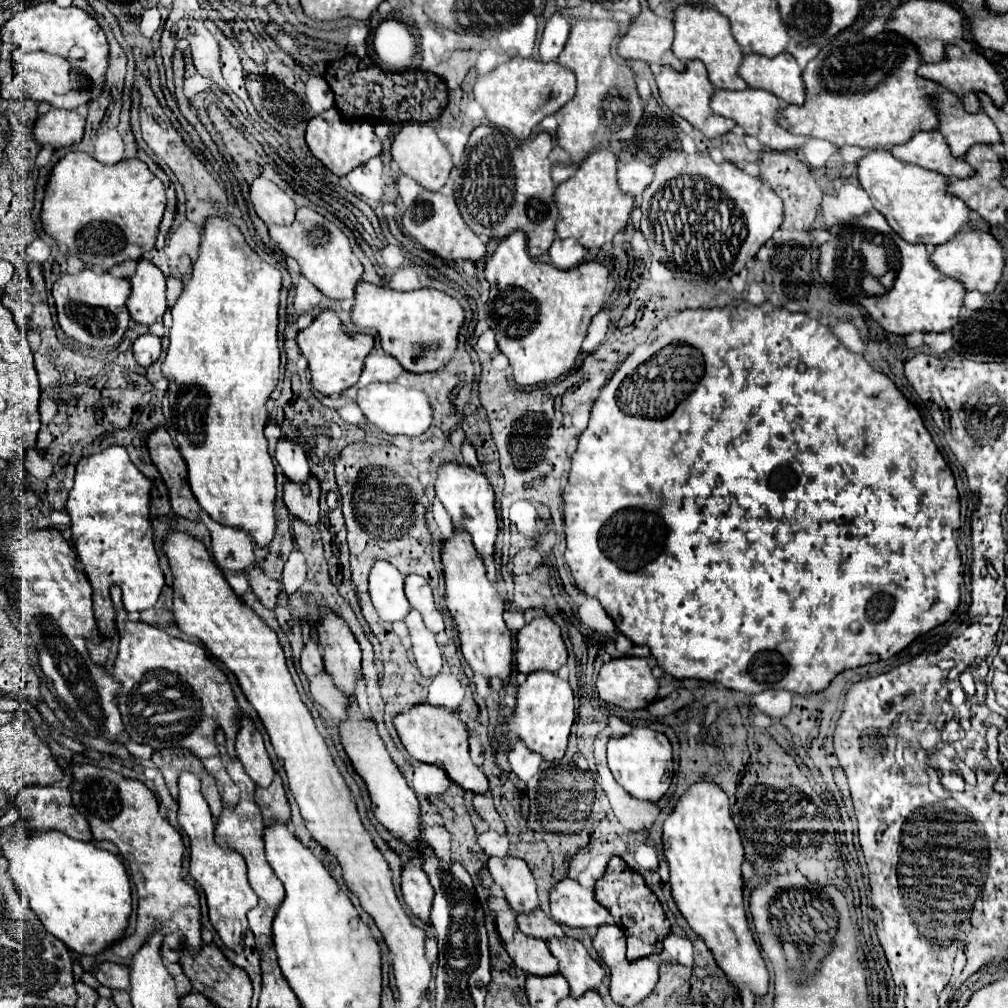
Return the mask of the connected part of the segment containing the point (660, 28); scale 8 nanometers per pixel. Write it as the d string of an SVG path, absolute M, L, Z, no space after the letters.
M646 5L642 13L632 21L628 33L618 43L618 53L624 59L642 59L650 65L670 65L676 71L686 69L672 51L674 21L672 17L660 17Z

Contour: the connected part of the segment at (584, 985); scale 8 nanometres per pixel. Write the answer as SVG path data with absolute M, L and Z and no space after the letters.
M570 937L550 939L548 947L560 961L560 975L568 979L572 997L582 997L582 993L598 989L598 985L606 977L606 971L596 959L588 955L586 947L580 941Z

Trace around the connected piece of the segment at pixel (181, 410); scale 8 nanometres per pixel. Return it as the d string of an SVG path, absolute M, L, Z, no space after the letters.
M208 217L204 221L198 259L172 307L170 345L162 363L162 375L170 383L166 391L172 407L170 429L174 431L178 449L188 465L188 483L196 501L220 525L254 533L260 547L268 545L274 535L276 479L264 425L268 421L266 401L278 383L280 289L282 273L248 247L240 229L226 217Z

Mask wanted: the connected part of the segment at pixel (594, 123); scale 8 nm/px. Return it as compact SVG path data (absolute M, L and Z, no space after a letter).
M578 19L558 57L560 65L570 67L578 79L576 95L556 113L558 145L572 153L574 163L580 163L590 149L602 147L610 139L632 139L644 113L632 69L618 63L610 53L614 37L618 37L618 23L614 19Z

